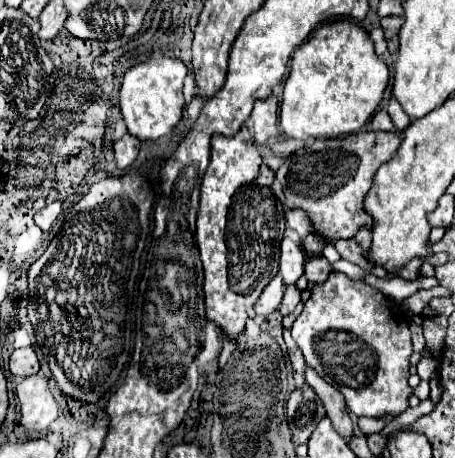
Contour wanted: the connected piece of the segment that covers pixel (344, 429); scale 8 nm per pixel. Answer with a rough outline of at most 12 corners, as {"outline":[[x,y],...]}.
{"outline":[[306,368],[306,382],[320,396],[326,416],[348,442],[352,420],[344,396],[314,368]]}

